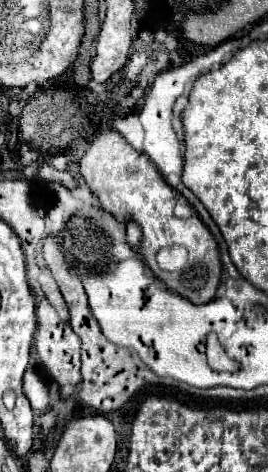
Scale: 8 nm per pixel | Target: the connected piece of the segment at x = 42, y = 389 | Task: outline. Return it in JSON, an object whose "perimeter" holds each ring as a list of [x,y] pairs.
{"perimeter":[[[28,367],[24,373],[24,395],[34,411],[44,411],[48,407],[48,387],[32,367]]]}

